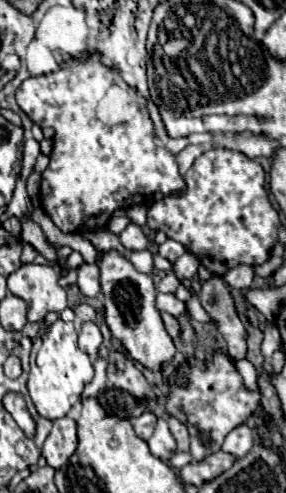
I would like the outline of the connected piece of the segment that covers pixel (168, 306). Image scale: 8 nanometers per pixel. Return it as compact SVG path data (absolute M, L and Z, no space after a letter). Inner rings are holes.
M157 292L157 310L159 312L169 312L171 316L179 316L179 300L175 294L161 294Z

